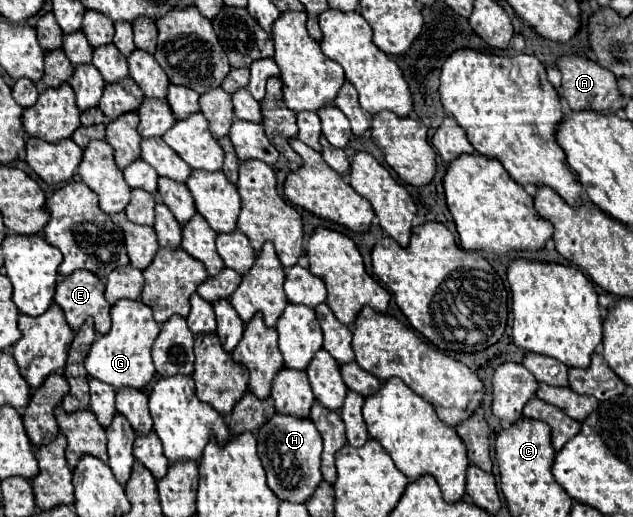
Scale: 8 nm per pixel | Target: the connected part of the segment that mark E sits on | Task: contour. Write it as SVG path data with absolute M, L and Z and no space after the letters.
M78 270L66 276L56 286L54 302L64 310L72 330L78 330L92 316L98 334L110 332L110 306L104 298L104 282L96 274Z

